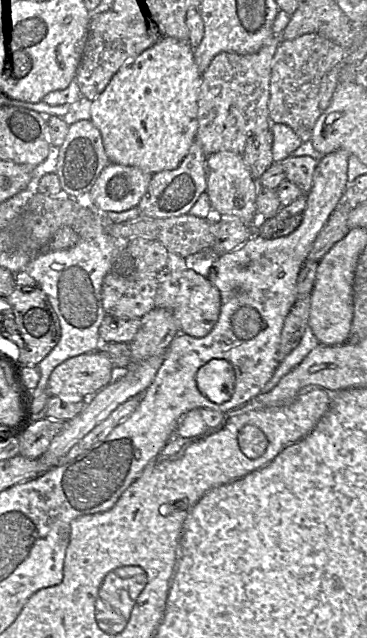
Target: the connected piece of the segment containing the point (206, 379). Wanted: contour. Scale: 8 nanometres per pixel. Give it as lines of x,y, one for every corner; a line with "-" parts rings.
212,359
202,365
196,374
199,391
210,401
222,404
228,401
235,387
235,371
225,359

